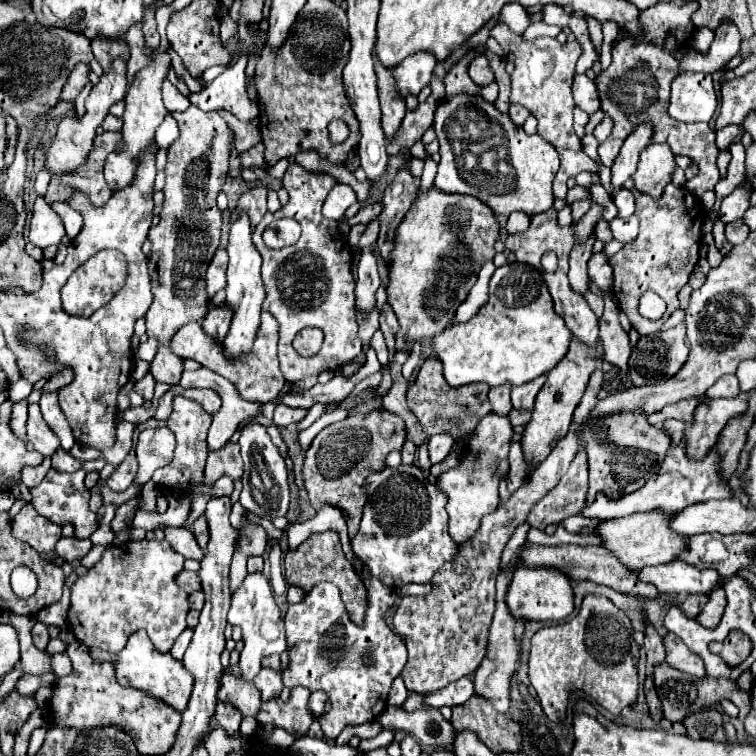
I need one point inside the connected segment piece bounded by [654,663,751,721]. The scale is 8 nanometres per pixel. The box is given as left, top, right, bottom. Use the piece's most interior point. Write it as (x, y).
(681, 694)

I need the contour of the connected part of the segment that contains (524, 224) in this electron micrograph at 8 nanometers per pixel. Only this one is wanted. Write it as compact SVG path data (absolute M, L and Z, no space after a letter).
M512 213L508 217L508 223L506 223L506 231L508 233L520 233L522 229L528 229L528 223L530 223L530 217L522 215L522 213Z

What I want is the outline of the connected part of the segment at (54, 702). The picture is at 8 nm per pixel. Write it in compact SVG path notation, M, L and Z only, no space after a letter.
M72 641L66 653L72 659L74 671L62 679L56 679L52 685L52 699L48 709L44 709L50 727L86 731L92 727L114 725L132 737L140 755L162 755L172 747L182 719L180 711L172 711L172 707L152 699L152 695L144 695L144 691L136 691L134 687L120 687L112 663L94 663L84 643Z

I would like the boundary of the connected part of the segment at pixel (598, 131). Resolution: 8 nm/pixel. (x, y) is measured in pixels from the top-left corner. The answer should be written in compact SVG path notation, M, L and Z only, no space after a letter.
M604 117L602 123L596 125L596 129L594 129L594 137L598 139L598 143L604 143L604 139L610 135L610 131L612 131L612 119Z

